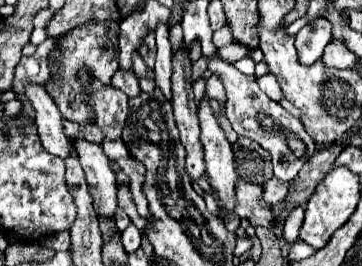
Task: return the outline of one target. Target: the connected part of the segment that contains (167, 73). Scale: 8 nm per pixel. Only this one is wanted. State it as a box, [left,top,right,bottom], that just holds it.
[155,22,171,100]

